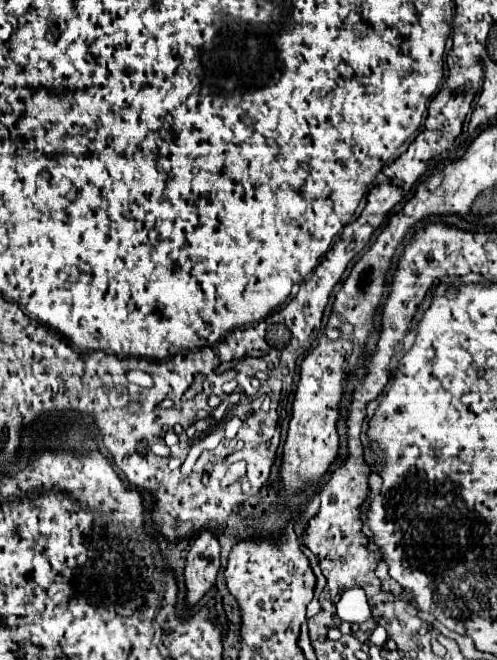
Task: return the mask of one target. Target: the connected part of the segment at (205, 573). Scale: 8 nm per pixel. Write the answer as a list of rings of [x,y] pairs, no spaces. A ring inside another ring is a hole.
[[[202,530],[186,556],[186,604],[196,604],[216,582],[220,570],[220,544],[214,532]]]

